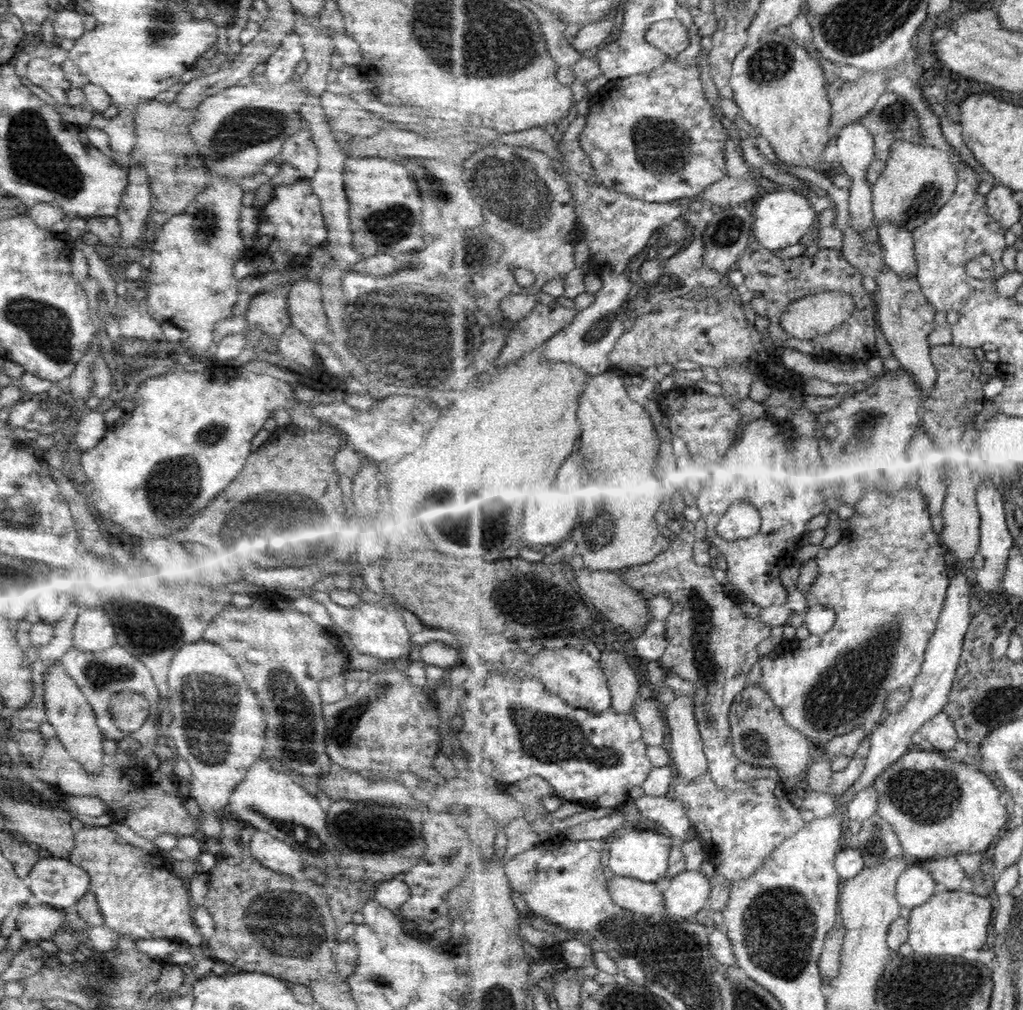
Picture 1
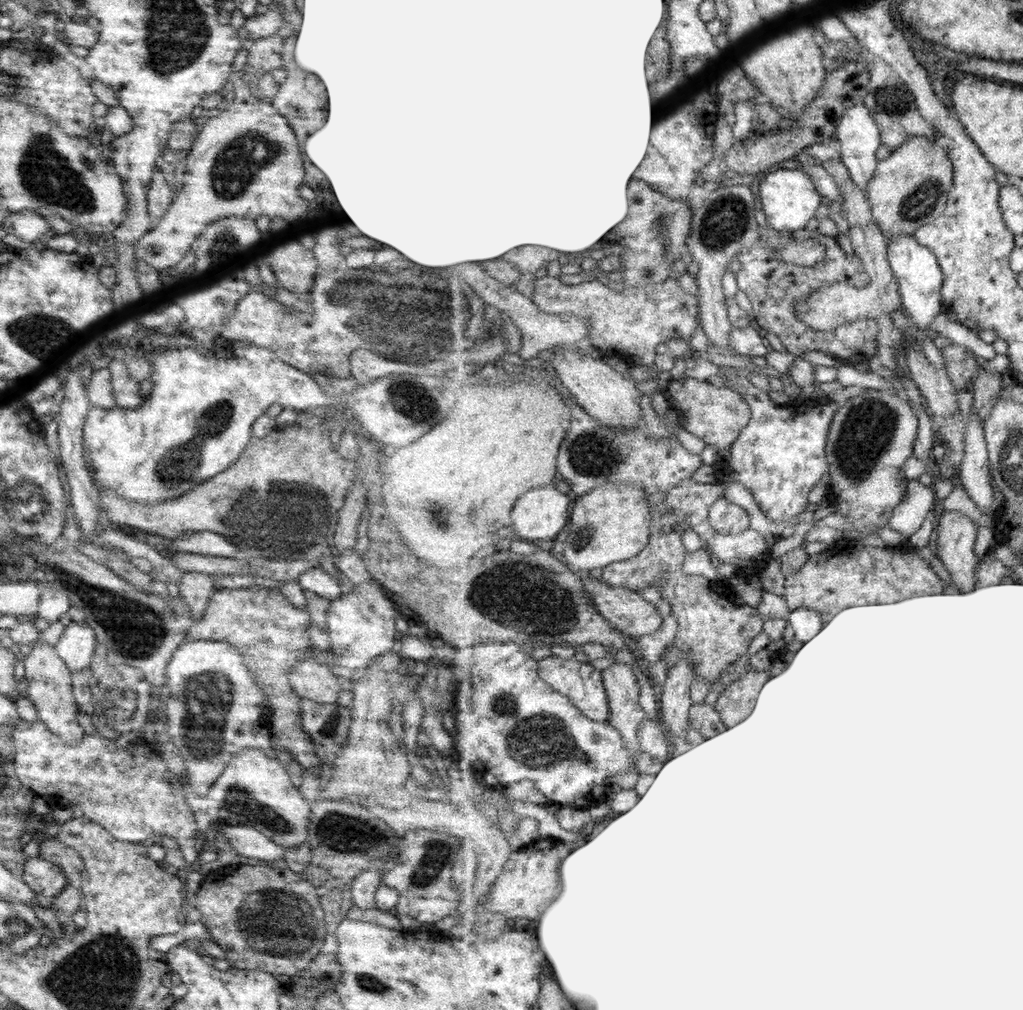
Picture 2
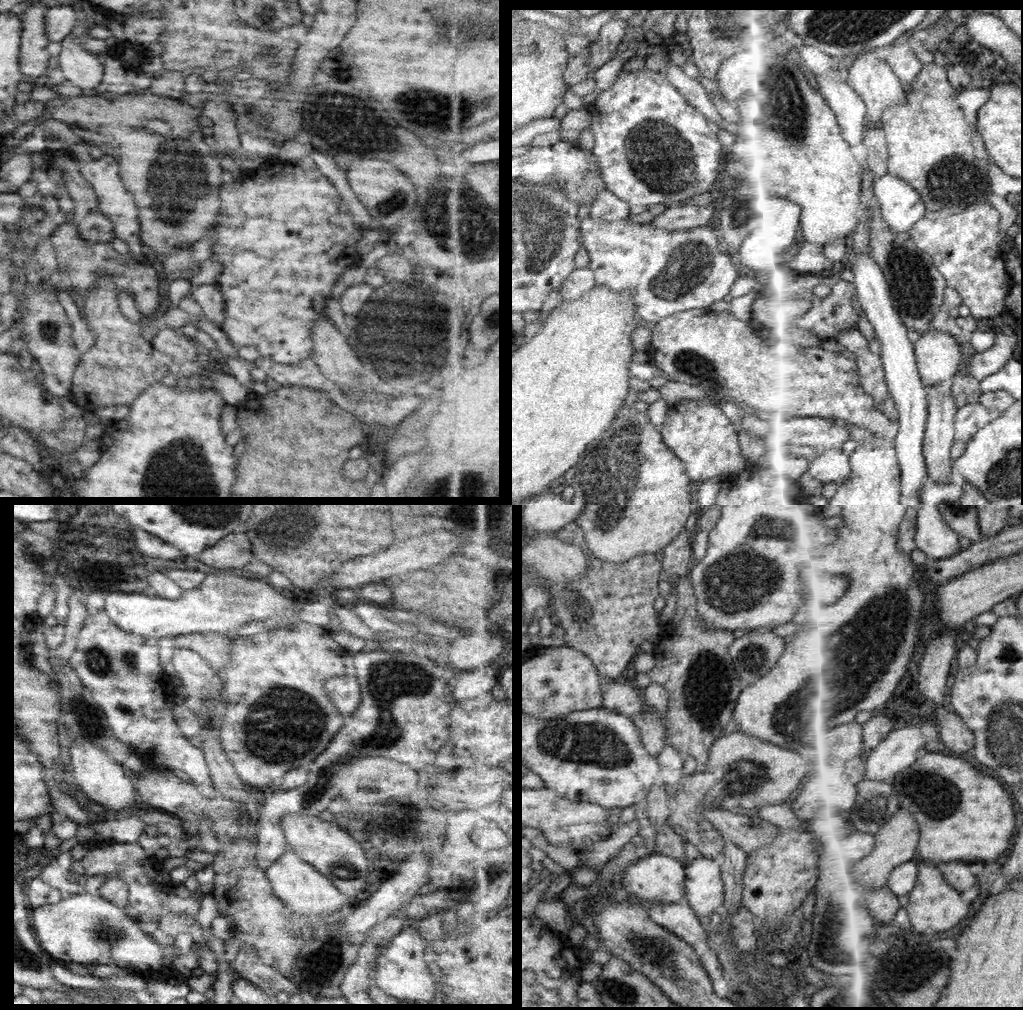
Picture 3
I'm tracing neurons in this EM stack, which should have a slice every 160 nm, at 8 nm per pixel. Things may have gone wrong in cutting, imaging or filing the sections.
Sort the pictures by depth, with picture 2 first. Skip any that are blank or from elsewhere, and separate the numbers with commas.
2, 1, 3

